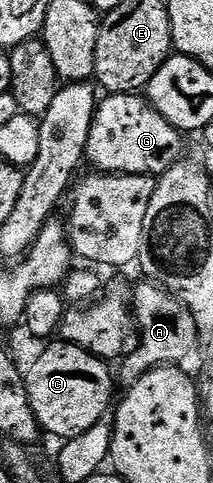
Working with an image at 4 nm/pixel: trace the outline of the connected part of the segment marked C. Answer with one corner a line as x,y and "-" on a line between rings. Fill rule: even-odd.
57,339
56,344
48,342
43,345
44,353
32,364
32,369
27,369
26,383
28,386
28,397
30,406
34,410
36,420
40,423
41,429
52,436
60,436
61,441
72,440
78,434
86,434
90,426
105,419
113,407
112,380
114,384
114,372
110,369
109,361
96,356
93,352
87,352
73,344
67,344
62,339

